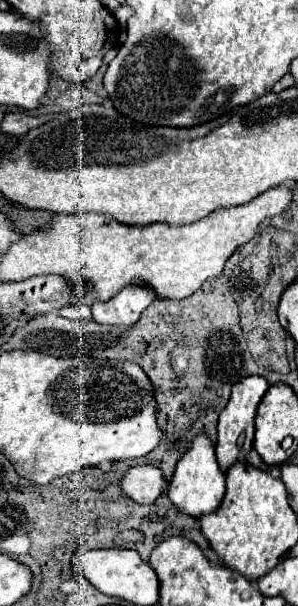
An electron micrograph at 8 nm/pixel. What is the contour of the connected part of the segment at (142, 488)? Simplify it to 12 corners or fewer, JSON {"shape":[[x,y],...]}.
{"shape":[[129,468],[119,484],[137,504],[153,504],[167,486],[161,470]]}

